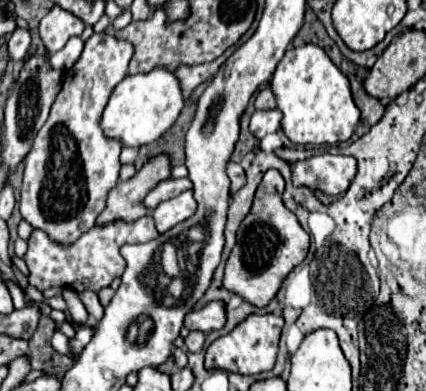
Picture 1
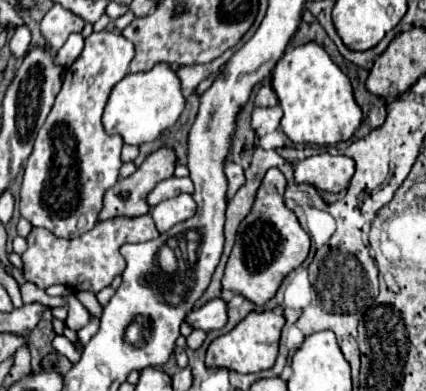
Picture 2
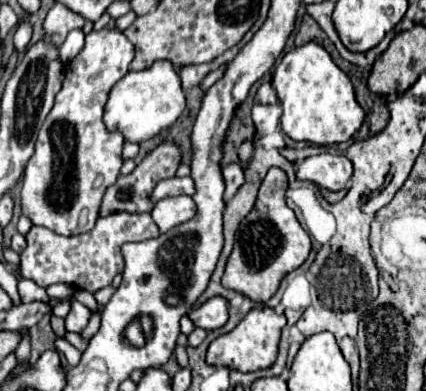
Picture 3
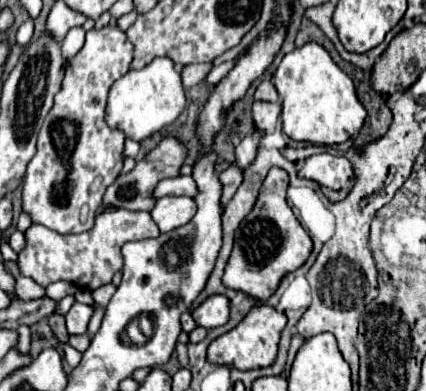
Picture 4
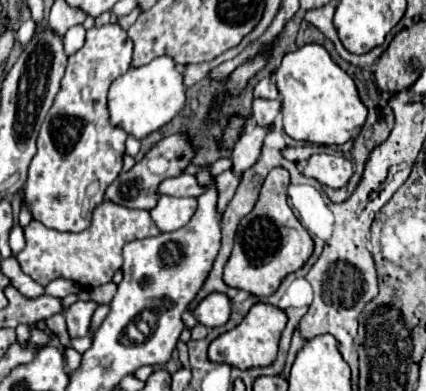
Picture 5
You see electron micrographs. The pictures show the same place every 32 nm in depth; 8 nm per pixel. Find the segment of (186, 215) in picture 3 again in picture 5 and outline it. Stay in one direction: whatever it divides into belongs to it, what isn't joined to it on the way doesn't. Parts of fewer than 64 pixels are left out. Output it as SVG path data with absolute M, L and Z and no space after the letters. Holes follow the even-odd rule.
M160 196L158 204L150 210L152 220L160 228L160 232L174 232L182 228L192 214L196 212L196 198L176 198L176 196Z

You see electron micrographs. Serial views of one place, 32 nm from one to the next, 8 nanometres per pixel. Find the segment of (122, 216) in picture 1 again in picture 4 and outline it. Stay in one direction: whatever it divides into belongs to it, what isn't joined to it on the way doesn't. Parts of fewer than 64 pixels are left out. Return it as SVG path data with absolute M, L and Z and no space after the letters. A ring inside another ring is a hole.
M174 136L164 138L154 150L150 150L146 154L144 160L140 160L132 172L128 174L120 174L114 184L108 186L106 194L104 194L104 206L118 206L118 208L126 208L126 210L146 210L150 212L156 204L154 198L154 188L162 178L170 178L170 176L178 176L180 168L186 164L188 158L188 148Z

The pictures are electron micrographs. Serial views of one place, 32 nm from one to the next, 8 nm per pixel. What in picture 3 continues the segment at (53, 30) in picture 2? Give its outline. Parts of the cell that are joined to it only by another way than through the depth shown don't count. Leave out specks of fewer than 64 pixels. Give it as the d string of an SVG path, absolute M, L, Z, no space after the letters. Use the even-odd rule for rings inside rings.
M56 2L44 20L44 32L52 44L60 46L64 42L66 34L74 28L82 28L84 22L86 20L82 16L76 16L76 12L72 12L70 8L64 8L64 4Z

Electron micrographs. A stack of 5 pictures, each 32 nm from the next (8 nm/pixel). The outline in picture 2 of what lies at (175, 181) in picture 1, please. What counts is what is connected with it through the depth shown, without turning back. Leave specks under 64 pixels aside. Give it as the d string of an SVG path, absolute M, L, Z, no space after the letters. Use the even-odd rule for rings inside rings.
M168 178L168 180L162 180L150 194L148 194L148 204L150 206L156 206L158 202L162 202L162 200L166 200L166 198L174 198L174 196L178 196L178 194L182 194L182 192L188 192L188 194L192 194L192 188L194 188L194 184L192 184L192 180L190 178Z

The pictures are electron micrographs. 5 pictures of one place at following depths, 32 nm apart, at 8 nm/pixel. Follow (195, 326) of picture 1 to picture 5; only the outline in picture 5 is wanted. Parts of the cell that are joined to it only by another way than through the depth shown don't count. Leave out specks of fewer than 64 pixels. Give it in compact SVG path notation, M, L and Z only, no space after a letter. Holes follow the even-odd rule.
M214 292L212 296L206 296L196 308L194 308L194 316L200 324L214 328L214 326L222 326L228 322L230 318L230 298L226 294Z

